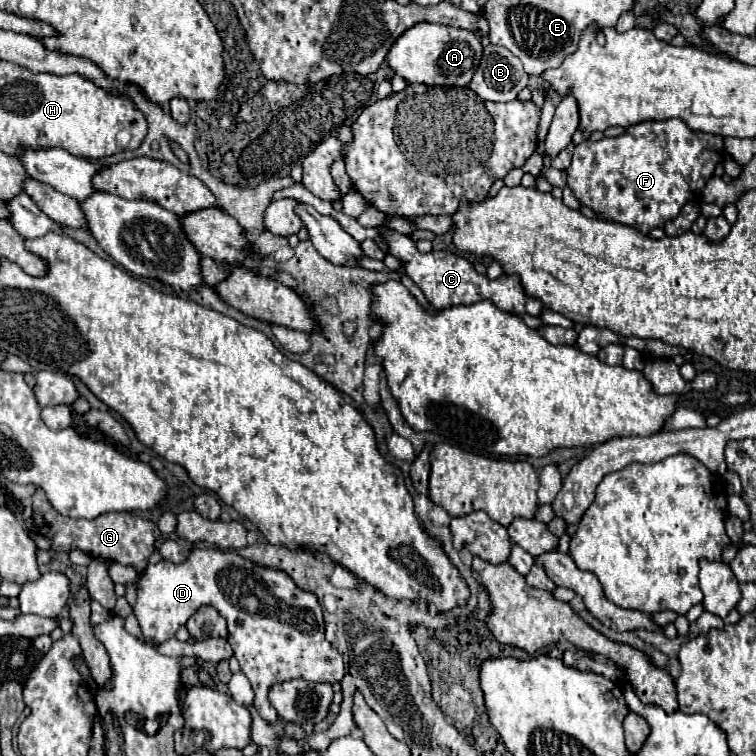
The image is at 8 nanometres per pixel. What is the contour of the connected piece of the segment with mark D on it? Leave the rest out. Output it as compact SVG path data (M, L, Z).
M194 548L182 564L172 564L168 560L162 560L158 564L146 566L142 576L138 578L138 600L134 606L134 616L138 618L142 636L152 638L156 642L166 642L204 604L214 606L220 612L220 616L228 622L228 642L234 650L236 660L240 662L242 672L246 674L246 678L254 688L256 694L254 706L258 708L258 712L266 722L278 720L276 710L268 702L268 690L272 684L294 680L294 678L334 684L344 678L342 656L334 648L334 644L330 644L324 636L324 618L316 594L300 590L286 572L266 568L260 564L254 566L250 560L238 556L234 550Z

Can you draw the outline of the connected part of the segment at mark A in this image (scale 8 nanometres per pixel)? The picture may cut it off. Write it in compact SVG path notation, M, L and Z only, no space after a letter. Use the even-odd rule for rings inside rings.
M418 22L416 26L410 26L404 34L400 34L400 38L396 38L386 62L408 84L468 86L472 74L480 64L480 58L482 44L474 32L432 22Z

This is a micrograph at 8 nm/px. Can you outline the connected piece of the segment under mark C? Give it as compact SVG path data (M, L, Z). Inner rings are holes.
M378 226L382 230L380 238L384 240L384 244L388 246L388 254L396 256L398 260L404 262L404 270L406 274L422 288L424 296L438 308L448 308L448 306L458 306L458 304L474 304L478 300L494 300L494 304L504 310L504 312L510 312L510 314L524 314L524 310L532 316L538 316L540 310L542 310L542 302L536 300L536 298L530 298L524 294L522 290L522 284L520 284L520 278L518 276L508 276L508 274L502 274L498 280L488 280L486 276L478 274L474 270L474 266L460 258L460 256L454 256L452 252L428 252L428 254L420 254L414 240L410 236L404 236L388 226Z

